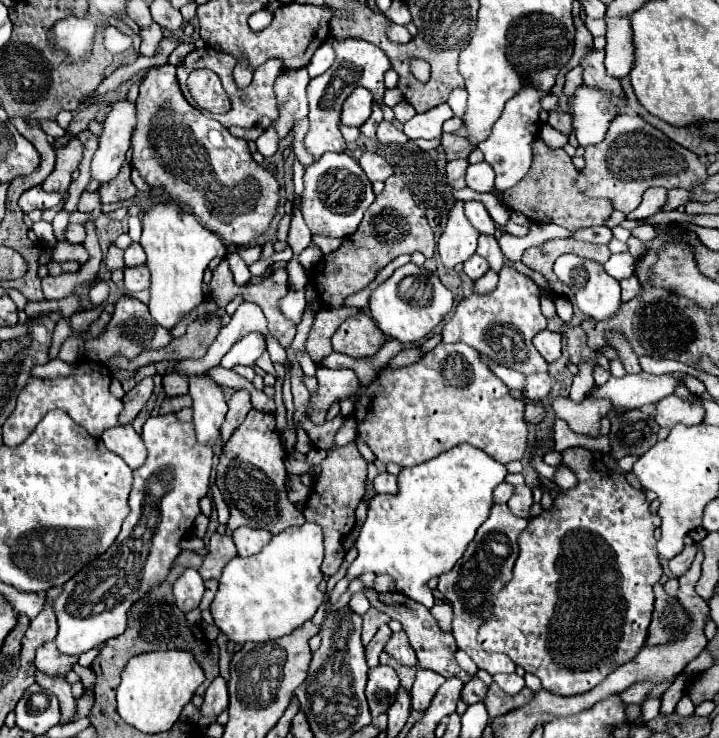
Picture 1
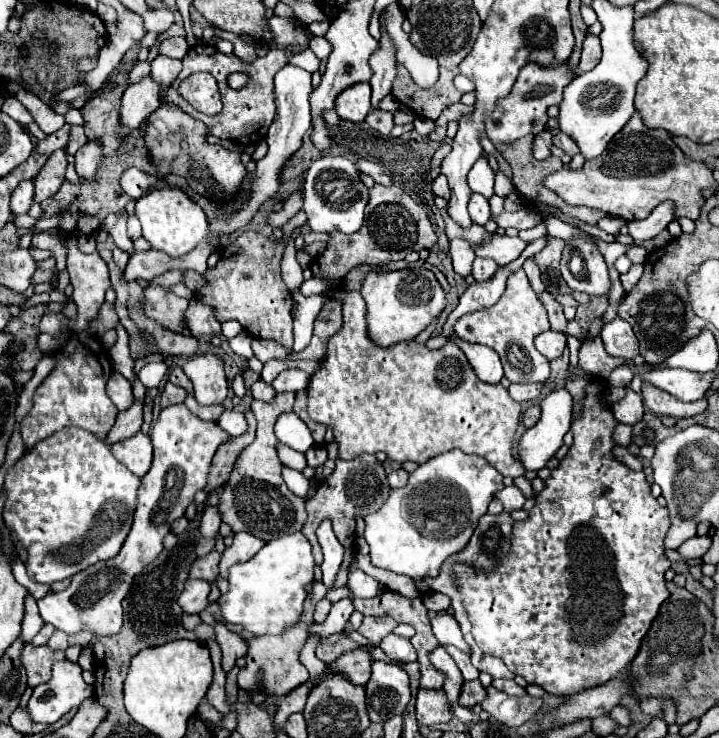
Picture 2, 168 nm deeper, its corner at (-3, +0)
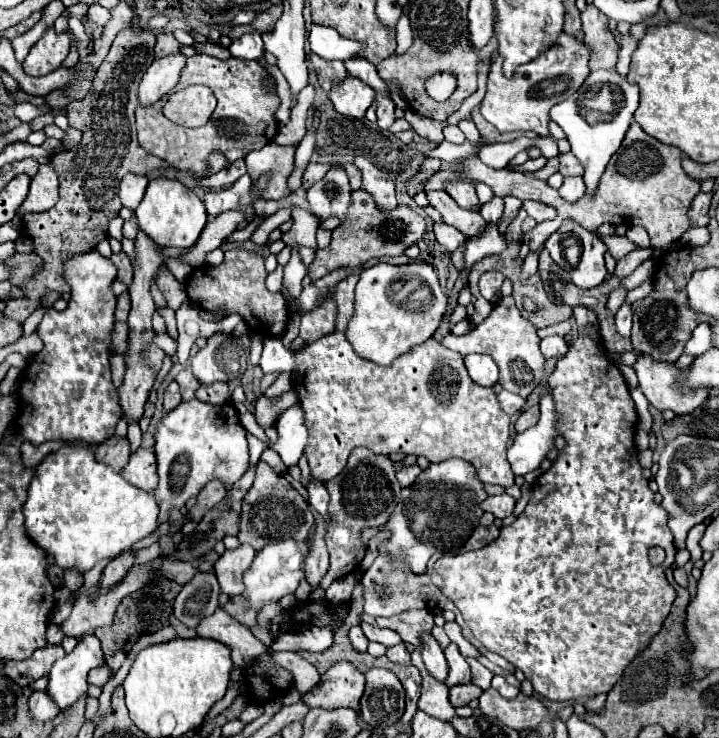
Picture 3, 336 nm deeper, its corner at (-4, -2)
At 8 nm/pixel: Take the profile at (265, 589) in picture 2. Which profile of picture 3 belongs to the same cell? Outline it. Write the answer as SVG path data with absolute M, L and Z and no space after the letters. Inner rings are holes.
M282 540L282 542L272 542L264 546L250 570L244 572L244 592L240 594L248 602L248 610L254 610L256 614L262 612L262 608L270 602L280 602L286 594L296 592L300 580L304 578L304 560L308 556L308 544L306 542L296 542L296 540Z

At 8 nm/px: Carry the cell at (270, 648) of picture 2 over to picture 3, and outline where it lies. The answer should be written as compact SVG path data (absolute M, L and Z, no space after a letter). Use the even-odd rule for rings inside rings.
M316 514L316 534L312 538L312 546L310 546L310 552L306 556L306 580L310 584L312 590L316 590L320 586L320 580L324 578L326 570L328 570L328 550L326 550L326 544L324 544L324 534L326 534L326 528L324 528L324 518L320 514Z

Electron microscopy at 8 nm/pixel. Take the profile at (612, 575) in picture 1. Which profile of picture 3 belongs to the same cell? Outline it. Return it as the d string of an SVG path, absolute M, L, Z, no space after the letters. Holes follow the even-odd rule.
M584 306L574 307L572 311L576 322L578 322L579 336L570 345L566 356L562 356L558 360L556 370L548 378L548 384L552 388L552 396L554 396L554 402L556 402L556 410L564 414L564 424L562 424L560 432L566 438L568 446L560 452L560 456L552 464L552 468L538 478L538 482L532 488L532 498L530 498L528 506L524 508L524 512L510 526L500 528L500 536L490 546L484 546L484 548L472 550L472 552L464 552L464 554L458 554L458 556L442 556L442 558L436 560L436 564L432 568L434 584L462 612L464 622L472 630L474 638L480 640L490 652L496 652L502 658L506 658L514 668L522 670L526 680L532 682L536 694L540 694L540 696L544 696L548 700L574 700L574 698L596 696L612 690L612 686L618 682L618 678L622 676L624 668L632 662L632 658L640 650L644 650L648 646L648 642L652 640L652 636L656 634L656 630L662 628L662 622L668 616L670 606L674 602L674 588L668 584L668 580L664 576L664 570L668 566L672 566L676 548L672 544L672 532L666 526L668 512L660 504L654 502L654 494L648 488L648 480L642 476L642 466L638 464L636 448L634 448L634 442L632 442L632 436L636 432L638 414L636 414L634 402L630 398L628 384L626 384L624 376L620 374L620 370L604 356L601 350L602 337L595 312L590 312ZM588 323L596 326L596 332L598 332L596 336L590 336L586 333L586 324ZM652 546L662 546L666 550L666 560L660 566L652 566L648 562L648 550Z

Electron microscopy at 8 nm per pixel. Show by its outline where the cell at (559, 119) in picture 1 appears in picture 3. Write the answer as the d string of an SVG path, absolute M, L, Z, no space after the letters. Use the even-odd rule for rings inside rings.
M566 152L566 154L560 154L560 172L564 176L576 176L576 174L582 174L582 166L580 162L576 160L576 156L572 152Z

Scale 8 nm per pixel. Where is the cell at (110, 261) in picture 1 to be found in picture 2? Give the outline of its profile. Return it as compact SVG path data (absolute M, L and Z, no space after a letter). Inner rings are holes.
M121 210L117 224L109 230L109 234L113 236L117 248L121 248L121 250L125 250L127 254L131 254L131 252L133 252L133 242L131 242L131 238L129 238L127 232L125 232L125 224L127 224L127 212Z

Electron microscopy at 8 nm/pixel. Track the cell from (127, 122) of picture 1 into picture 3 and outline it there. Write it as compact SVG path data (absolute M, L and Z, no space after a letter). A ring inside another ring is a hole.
M176 54L172 58L154 60L152 66L146 70L146 74L140 80L138 106L156 104L166 92L170 92L180 78L184 62L186 62L186 56L182 54Z

